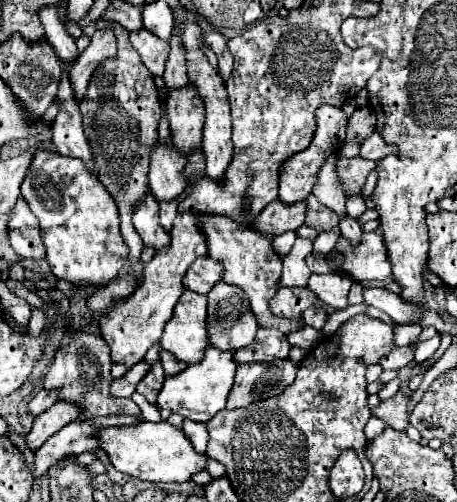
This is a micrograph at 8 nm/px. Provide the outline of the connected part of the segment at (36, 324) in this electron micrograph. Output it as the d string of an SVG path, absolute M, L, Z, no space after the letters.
M32 309L29 320L29 329L32 335L39 335L47 321L47 313L43 309Z

